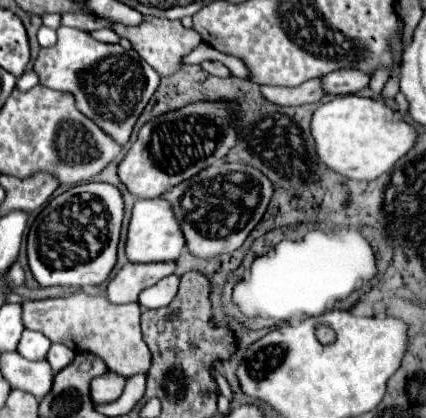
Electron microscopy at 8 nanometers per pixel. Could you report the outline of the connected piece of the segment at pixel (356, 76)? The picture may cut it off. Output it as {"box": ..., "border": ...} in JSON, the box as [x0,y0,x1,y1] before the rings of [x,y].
{"box":[323,68,371,96],"border":[[[343,68],[339,72],[331,72],[323,76],[323,88],[331,96],[345,96],[367,88],[369,80],[371,80],[371,74],[359,72],[355,68]]]}

